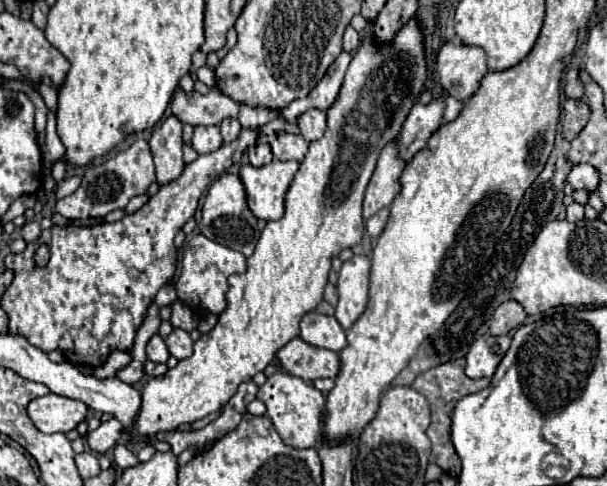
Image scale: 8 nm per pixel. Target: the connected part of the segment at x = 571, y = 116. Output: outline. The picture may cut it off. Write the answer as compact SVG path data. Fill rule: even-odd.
M578 99L578 101L566 101L564 103L564 119L562 119L562 137L566 141L576 139L576 135L584 129L586 121L590 117L590 107Z

